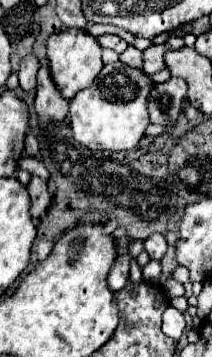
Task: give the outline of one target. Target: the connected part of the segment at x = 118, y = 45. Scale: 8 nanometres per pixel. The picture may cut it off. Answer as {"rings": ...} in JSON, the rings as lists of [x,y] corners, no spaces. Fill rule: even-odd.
{"rings":[[[103,34],[103,36],[99,36],[97,42],[101,44],[101,48],[111,48],[111,50],[115,50],[117,54],[121,54],[121,52],[129,46],[123,38],[119,38],[119,36],[115,36],[115,34]]]}

